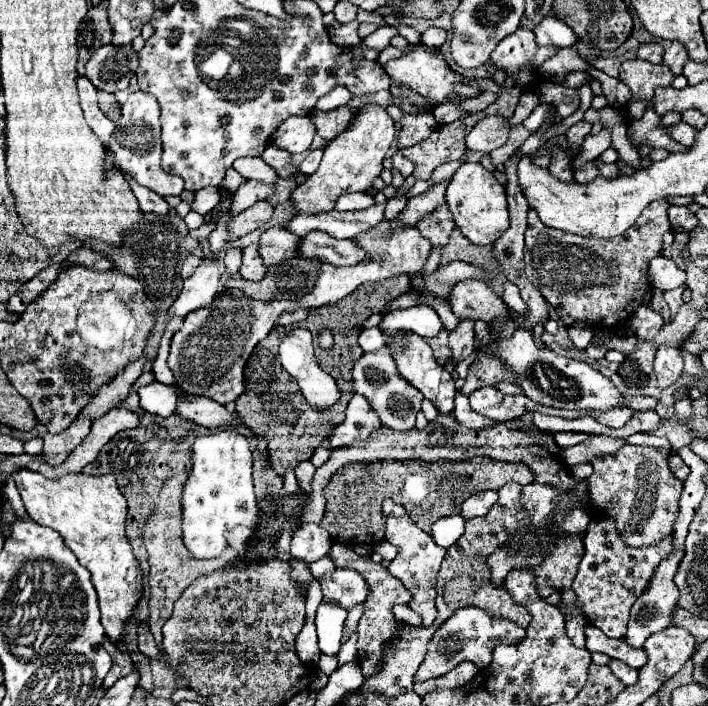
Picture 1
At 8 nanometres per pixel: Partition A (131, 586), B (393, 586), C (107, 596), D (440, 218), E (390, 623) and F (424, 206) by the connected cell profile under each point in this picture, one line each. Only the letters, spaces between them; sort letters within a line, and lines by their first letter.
A C
B E
D
F

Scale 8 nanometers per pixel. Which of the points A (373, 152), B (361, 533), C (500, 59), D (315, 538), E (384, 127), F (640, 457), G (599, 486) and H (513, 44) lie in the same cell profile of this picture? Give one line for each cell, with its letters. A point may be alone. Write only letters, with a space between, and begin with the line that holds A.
A E
B
C H
D
F G

